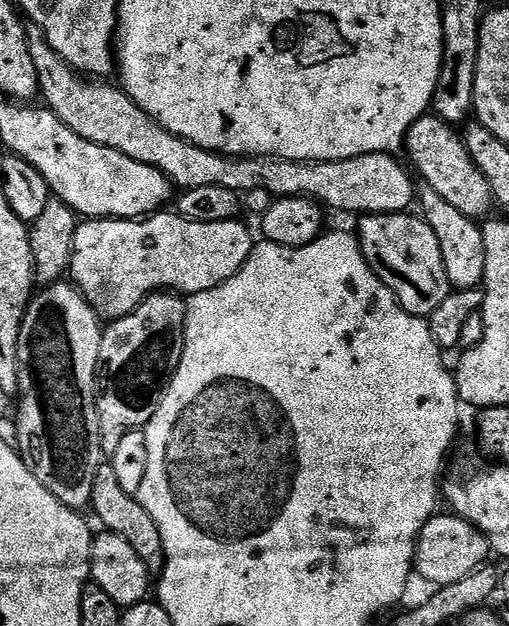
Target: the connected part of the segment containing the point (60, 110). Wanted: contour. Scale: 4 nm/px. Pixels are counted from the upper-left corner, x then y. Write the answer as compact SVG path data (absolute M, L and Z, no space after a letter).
M28 28L28 45L34 58L34 70L38 70L39 99L78 138L118 150L134 162L154 166L162 170L177 189L187 190L198 186L222 186L237 194L255 193L263 189L273 198L282 196L307 196L321 206L340 212L360 212L381 216L391 212L408 212L416 200L416 180L413 173L403 168L390 152L362 154L345 160L326 162L301 162L275 158L241 158L223 156L210 150L202 150L189 140L170 134L152 119L146 110L139 108L123 88L100 78L85 78L64 61L45 42L42 30Z

